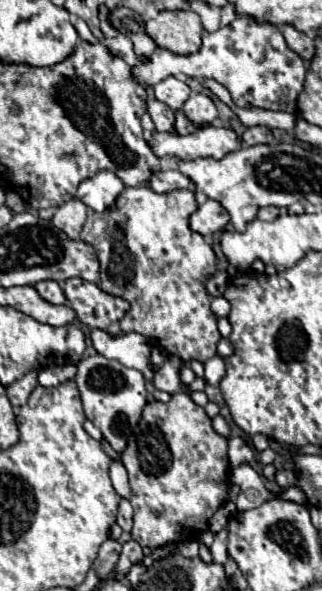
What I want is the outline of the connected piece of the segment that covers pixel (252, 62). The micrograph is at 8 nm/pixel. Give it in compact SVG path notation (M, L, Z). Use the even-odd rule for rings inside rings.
M238 16L232 24L222 26L212 34L204 34L202 46L196 54L180 56L164 48L156 48L152 56L132 66L132 78L144 86L154 86L170 74L212 78L228 88L234 104L240 108L252 104L264 110L282 110L294 114L298 94L304 86L306 66L304 60L286 46L278 26L258 24L250 16Z

